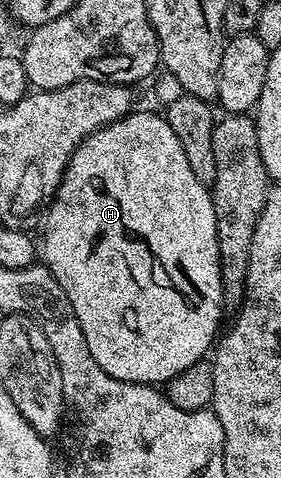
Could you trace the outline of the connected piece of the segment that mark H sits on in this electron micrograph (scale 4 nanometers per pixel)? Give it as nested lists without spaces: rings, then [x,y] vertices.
[[[133,112],[110,123],[109,126],[103,126],[98,132],[82,140],[82,144],[72,153],[68,167],[64,169],[64,179],[56,189],[56,197],[47,207],[43,218],[43,265],[47,266],[54,280],[62,284],[62,292],[74,308],[74,316],[82,328],[82,336],[86,336],[86,348],[90,348],[90,356],[98,360],[98,364],[106,373],[123,382],[166,384],[174,376],[186,372],[190,364],[201,361],[213,349],[222,330],[220,317],[223,316],[224,310],[226,311],[214,204],[209,187],[200,182],[198,176],[194,176],[194,171],[186,161],[186,152],[182,152],[182,143],[178,141],[178,136],[174,136],[174,128],[170,128],[167,117],[160,115],[159,118],[156,114]]]

